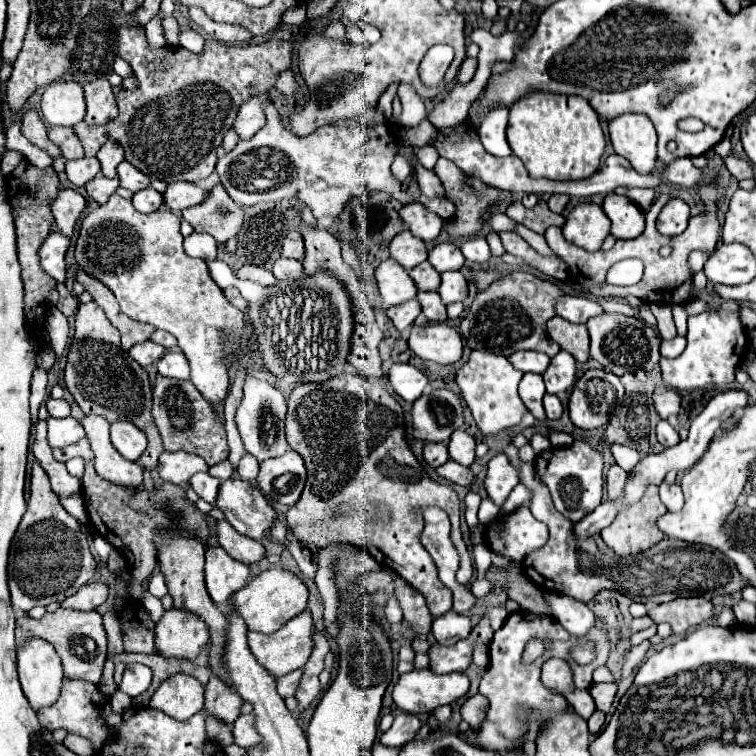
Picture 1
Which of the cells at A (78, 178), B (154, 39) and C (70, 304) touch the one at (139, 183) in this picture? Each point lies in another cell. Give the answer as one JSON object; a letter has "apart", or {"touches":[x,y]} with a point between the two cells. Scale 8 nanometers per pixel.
{"A":"apart","B":"apart","C":"apart"}

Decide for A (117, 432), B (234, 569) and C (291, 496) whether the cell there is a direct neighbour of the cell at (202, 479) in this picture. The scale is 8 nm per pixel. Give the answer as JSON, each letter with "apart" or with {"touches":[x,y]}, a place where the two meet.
{"A":"apart","B":"apart","C":"apart"}

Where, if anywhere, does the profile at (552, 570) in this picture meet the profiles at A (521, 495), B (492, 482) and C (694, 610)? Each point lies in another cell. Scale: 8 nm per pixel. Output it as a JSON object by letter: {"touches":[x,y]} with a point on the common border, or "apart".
{"A":{"touches":[528,492]},"B":{"touches":[511,464]},"C":{"touches":[679,597]}}

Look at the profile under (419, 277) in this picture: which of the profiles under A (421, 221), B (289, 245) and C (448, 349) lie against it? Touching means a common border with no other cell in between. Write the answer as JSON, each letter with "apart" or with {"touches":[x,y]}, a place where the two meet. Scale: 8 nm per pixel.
{"A":"apart","B":"apart","C":"apart"}

